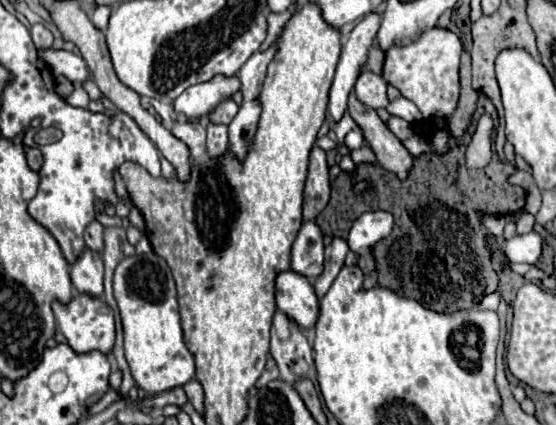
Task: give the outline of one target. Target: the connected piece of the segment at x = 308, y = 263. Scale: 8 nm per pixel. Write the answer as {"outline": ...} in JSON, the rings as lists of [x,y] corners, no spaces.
{"outline":[[[303,222],[291,250],[291,270],[309,280],[323,274],[323,236],[315,222]]]}

